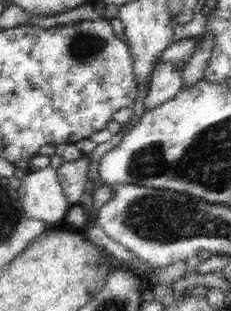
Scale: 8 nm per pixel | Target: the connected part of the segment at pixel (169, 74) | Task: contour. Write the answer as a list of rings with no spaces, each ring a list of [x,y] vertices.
[[[172,62],[157,63],[152,72],[147,96],[143,100],[146,111],[168,102],[168,99],[174,98],[176,93],[180,92],[184,84],[182,74]]]

